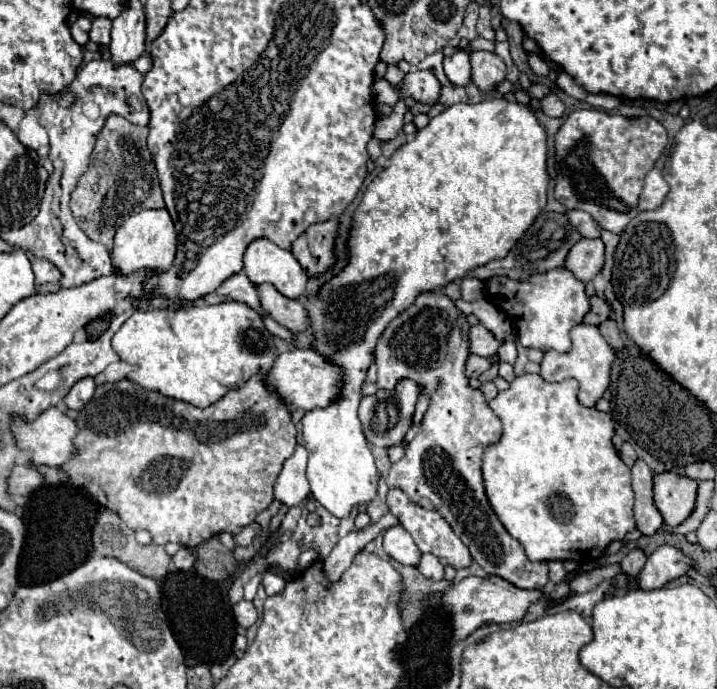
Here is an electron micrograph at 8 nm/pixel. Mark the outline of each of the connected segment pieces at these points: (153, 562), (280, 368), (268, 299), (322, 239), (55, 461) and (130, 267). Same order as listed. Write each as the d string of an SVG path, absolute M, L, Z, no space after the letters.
M102 511L96 525L94 525L94 531L92 531L92 543L94 543L94 551L98 555L104 555L104 557L116 557L120 559L122 563L128 563L132 569L140 571L142 575L148 575L152 579L162 579L166 577L168 573L168 567L170 567L170 561L172 557L164 551L162 545L140 545L136 539L134 539L134 531L130 527L126 527L126 523L120 519L120 515L116 515L114 511Z
M294 349L288 353L282 353L276 357L272 371L266 375L266 385L280 393L280 397L286 401L288 409L306 409L312 411L316 407L324 409L330 403L334 403L340 397L344 383L344 371L342 367L328 361L324 355L316 353L314 349Z
M264 283L258 285L262 307L268 311L268 315L290 329L292 333L304 333L308 329L308 311L302 301L292 301L284 295L280 295L272 285Z
M328 219L324 223L316 223L296 239L292 245L292 253L312 279L316 275L326 273L338 261L338 253L334 241L338 237L338 219Z
M50 407L48 411L44 411L34 423L20 423L14 421L14 435L18 441L20 449L30 451L32 463L34 465L48 465L48 467L62 467L66 461L70 461L72 457L78 455L78 449L74 445L74 437L78 435L78 427L76 421L72 417L68 417L62 409L58 407Z
M144 209L130 219L126 219L114 237L112 249L112 265L122 275L134 273L138 269L154 269L168 271L174 263L176 255L176 229L166 209Z

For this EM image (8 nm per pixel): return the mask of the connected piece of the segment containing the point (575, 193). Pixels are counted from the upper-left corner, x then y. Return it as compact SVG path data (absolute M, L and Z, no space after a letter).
M582 109L568 115L560 131L556 133L556 187L554 197L568 209L582 209L590 213L598 225L612 233L622 233L626 225L638 213L638 197L644 185L646 173L654 167L656 159L668 145L668 133L662 123L652 117L628 119L622 115L608 115L600 109Z

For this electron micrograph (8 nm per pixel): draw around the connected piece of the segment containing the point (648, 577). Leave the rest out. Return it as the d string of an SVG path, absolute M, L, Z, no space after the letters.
M672 545L658 547L642 567L638 575L638 585L642 589L658 589L670 581L676 581L692 569L692 559Z

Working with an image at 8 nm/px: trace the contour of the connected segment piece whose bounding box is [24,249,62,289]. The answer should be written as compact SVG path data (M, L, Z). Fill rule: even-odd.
M24 249L30 263L32 263L32 271L34 271L34 277L36 277L36 285L54 285L60 289L60 279L62 279L62 271L52 265L48 259L42 259L42 257L36 257L32 251Z

